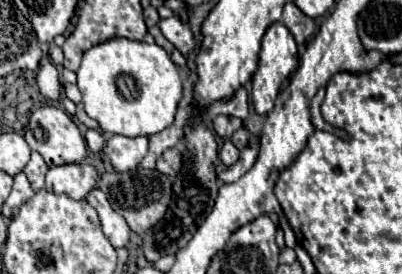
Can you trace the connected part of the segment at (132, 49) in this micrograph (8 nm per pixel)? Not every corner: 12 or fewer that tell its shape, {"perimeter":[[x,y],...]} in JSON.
{"perimeter":[[108,39],[78,89],[110,135],[174,123],[178,67],[160,45]]}

